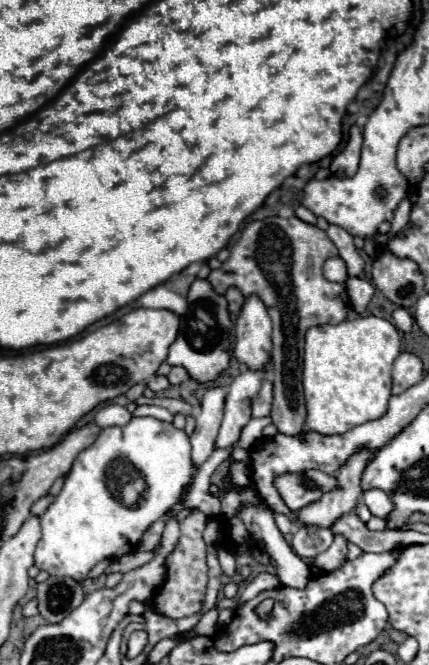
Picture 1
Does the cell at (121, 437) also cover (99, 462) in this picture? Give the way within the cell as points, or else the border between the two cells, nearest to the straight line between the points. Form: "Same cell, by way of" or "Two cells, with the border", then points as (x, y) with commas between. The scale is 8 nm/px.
Same cell, by way of (109, 449)

